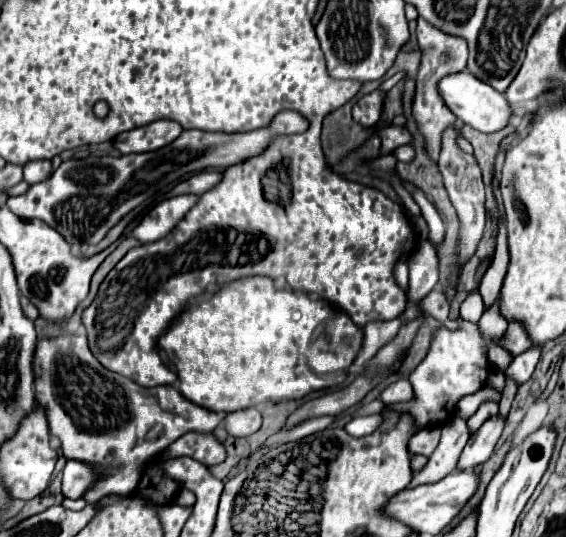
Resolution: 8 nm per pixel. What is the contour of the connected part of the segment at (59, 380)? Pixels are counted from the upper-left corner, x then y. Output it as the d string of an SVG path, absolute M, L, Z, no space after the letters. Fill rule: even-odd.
M60 334L56 338L42 338L36 342L34 350L34 392L38 406L44 408L50 434L60 440L60 450L66 460L80 460L90 464L98 472L98 480L82 494L86 502L98 502L108 494L128 496L134 492L140 480L140 466L146 464L152 456L162 452L168 444L180 438L186 432L212 432L224 418L224 412L212 412L202 406L194 406L194 402L182 398L178 390L172 386L158 388L142 388L136 382L122 378L106 370L88 348L84 334Z

